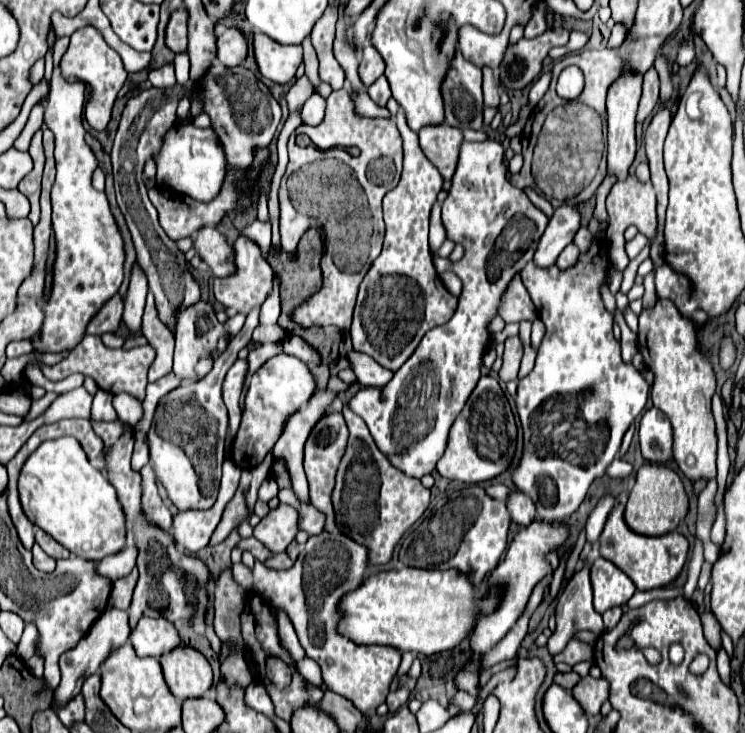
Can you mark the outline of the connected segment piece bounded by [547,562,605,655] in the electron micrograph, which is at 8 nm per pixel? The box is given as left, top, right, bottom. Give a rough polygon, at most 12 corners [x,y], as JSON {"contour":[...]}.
{"contour":[[591,562],[559,597],[547,643],[561,653],[577,631],[605,631],[593,606]]}

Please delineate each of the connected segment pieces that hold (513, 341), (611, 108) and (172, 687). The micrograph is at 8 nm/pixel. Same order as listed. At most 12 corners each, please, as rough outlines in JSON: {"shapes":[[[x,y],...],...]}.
{"shapes":[[[519,337],[505,341],[501,381],[517,381],[523,347]],[[643,75],[609,89],[607,175],[627,179]],[[179,645],[159,657],[169,691],[183,701],[213,685],[209,661]]]}

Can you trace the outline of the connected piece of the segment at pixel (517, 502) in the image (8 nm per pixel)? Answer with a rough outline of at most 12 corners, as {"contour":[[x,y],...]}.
{"contour":[[511,491],[507,507],[511,519],[529,525],[535,503],[521,491]]}

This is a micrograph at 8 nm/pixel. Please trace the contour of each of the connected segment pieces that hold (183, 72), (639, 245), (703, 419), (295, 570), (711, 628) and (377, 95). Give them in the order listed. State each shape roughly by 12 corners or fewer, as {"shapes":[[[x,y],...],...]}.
{"shapes":[[[175,55],[177,81],[185,85],[189,79],[189,55]],[[635,235],[625,243],[629,259],[633,259],[647,243],[645,235]],[[669,299],[639,315],[651,399],[685,477],[711,481],[715,375]],[[307,539],[291,569],[259,561],[253,591],[287,613],[323,685],[363,713],[385,703],[393,647],[335,631],[367,549]],[[705,611],[701,621],[705,639],[713,649],[721,647],[721,625],[711,611]],[[385,77],[367,89],[377,105],[385,107],[391,89]]]}

